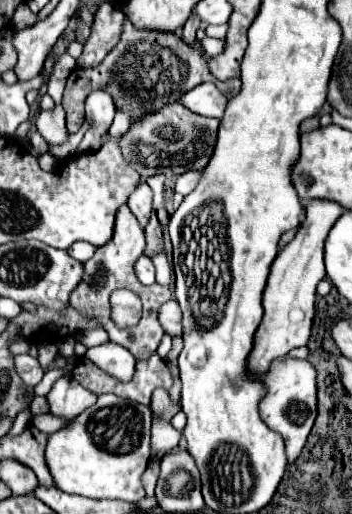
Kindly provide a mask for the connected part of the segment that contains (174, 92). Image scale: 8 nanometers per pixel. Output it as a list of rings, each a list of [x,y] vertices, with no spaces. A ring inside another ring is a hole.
[[[125,19],[121,41],[113,47],[113,51],[105,57],[105,61],[93,69],[77,67],[67,77],[63,107],[67,111],[69,133],[75,133],[83,123],[85,95],[93,91],[93,87],[107,87],[109,81],[115,81],[115,105],[127,105],[131,111],[131,121],[141,117],[145,111],[155,111],[157,107],[163,107],[169,101],[177,101],[181,93],[193,89],[203,81],[217,83],[217,87],[223,91],[223,95],[227,95],[227,99],[233,99],[241,91],[241,79],[229,79],[225,83],[217,81],[209,73],[207,59],[203,57],[203,53],[199,49],[181,43],[181,39],[175,33],[135,29],[135,25],[129,19]],[[139,89],[143,89],[143,97],[139,95]]]

